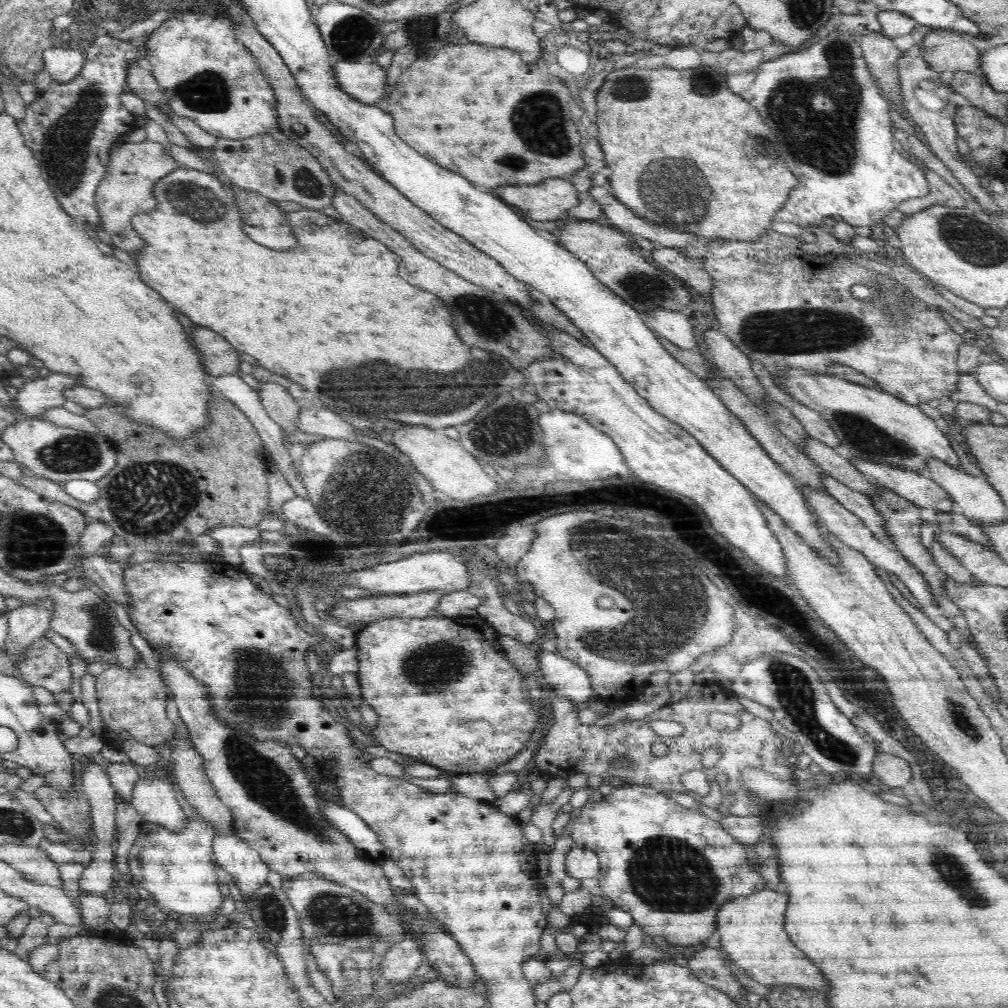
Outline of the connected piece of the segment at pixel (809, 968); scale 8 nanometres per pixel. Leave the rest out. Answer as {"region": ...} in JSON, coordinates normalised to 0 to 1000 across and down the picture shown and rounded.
{"region":[[[754,883],[742,889],[732,889],[730,893],[724,893],[720,897],[715,897],[712,908],[712,927],[716,933],[716,940],[721,950],[726,951],[727,958],[737,960],[739,964],[754,976],[766,978],[788,978],[797,979],[800,982],[810,982],[817,984],[821,982],[821,974],[817,974],[817,966],[798,950],[798,944],[786,936],[780,922],[778,922],[778,903],[782,901],[782,891],[778,887],[770,887],[768,883]]]}

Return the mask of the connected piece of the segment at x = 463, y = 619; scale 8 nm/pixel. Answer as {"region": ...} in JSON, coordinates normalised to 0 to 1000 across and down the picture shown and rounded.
{"region":[[[455,610],[452,612],[423,612],[423,613],[384,613],[368,617],[353,627],[353,641],[355,642],[355,677],[357,678],[358,690],[375,708],[377,718],[371,726],[375,732],[375,738],[384,742],[387,746],[400,748],[401,750],[414,752],[419,757],[433,760],[447,770],[457,768],[483,767],[494,759],[499,759],[508,754],[512,748],[522,744],[524,734],[528,726],[535,719],[538,708],[528,701],[528,692],[525,691],[522,682],[518,681],[519,670],[510,659],[497,646],[494,638],[495,627],[486,618],[476,612],[464,612]]]}

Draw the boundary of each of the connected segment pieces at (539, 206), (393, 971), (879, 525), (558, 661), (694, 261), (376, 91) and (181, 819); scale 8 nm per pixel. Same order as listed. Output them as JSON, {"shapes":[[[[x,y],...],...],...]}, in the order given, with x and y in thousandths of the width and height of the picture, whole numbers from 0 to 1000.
{"shapes":[[[[556,177],[541,178],[532,184],[500,184],[493,187],[495,196],[502,202],[512,204],[520,214],[540,220],[541,218],[552,218],[558,215],[563,209],[573,204],[573,191],[571,186],[563,179]]],[[[402,928],[396,938],[382,945],[375,966],[381,968],[387,976],[393,977],[411,968],[419,954],[421,943],[417,941],[417,934],[409,928]]],[[[821,469],[813,470],[813,473],[815,473],[815,479],[817,479],[817,484],[819,484],[821,490],[825,491],[837,504],[841,504],[841,507],[847,509],[851,515],[855,516],[861,527],[865,528],[865,531],[875,541],[885,547],[890,547],[886,535],[882,532],[882,528],[879,527],[878,515],[869,506],[863,493],[841,484],[838,480],[821,471]]],[[[548,647],[535,650],[538,661],[534,664],[548,687],[569,696],[581,696],[589,691],[583,668],[572,661],[571,657],[563,656],[563,653],[560,654],[556,649]]],[[[652,244],[641,251],[645,259],[671,273],[679,282],[686,284],[695,293],[704,294],[708,281],[698,267],[696,257],[683,255],[673,247]]],[[[371,59],[333,62],[333,82],[353,100],[369,104],[378,101],[381,98],[384,75],[385,69],[375,65]]],[[[138,772],[131,783],[130,798],[142,814],[171,824],[186,821],[186,810],[175,795],[175,781],[167,773]]]]}

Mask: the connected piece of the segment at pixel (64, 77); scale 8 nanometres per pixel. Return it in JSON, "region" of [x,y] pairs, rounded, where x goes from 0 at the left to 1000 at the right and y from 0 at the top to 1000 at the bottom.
{"region":[[[65,46],[47,49],[43,54],[45,70],[54,80],[63,83],[77,75],[84,63],[84,53]]]}

